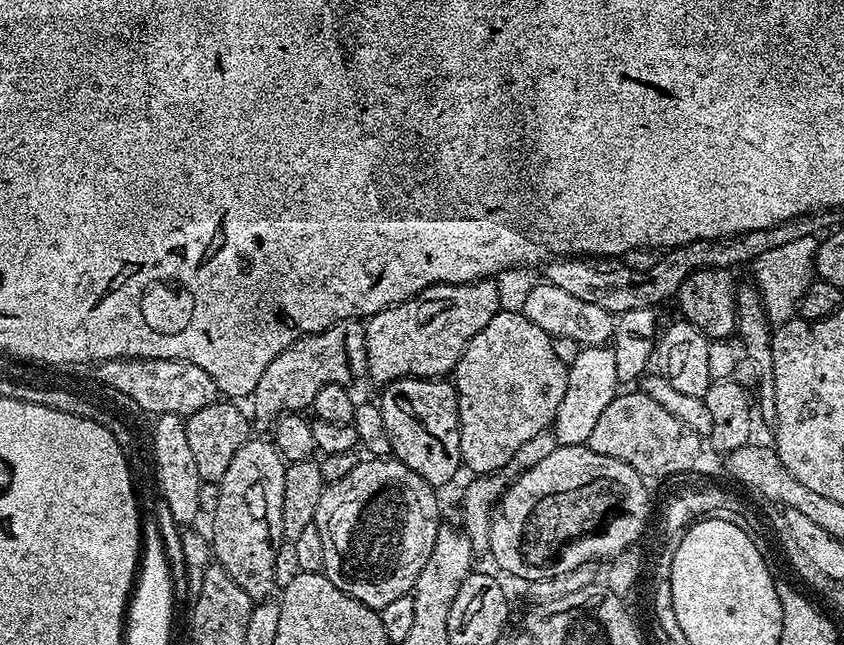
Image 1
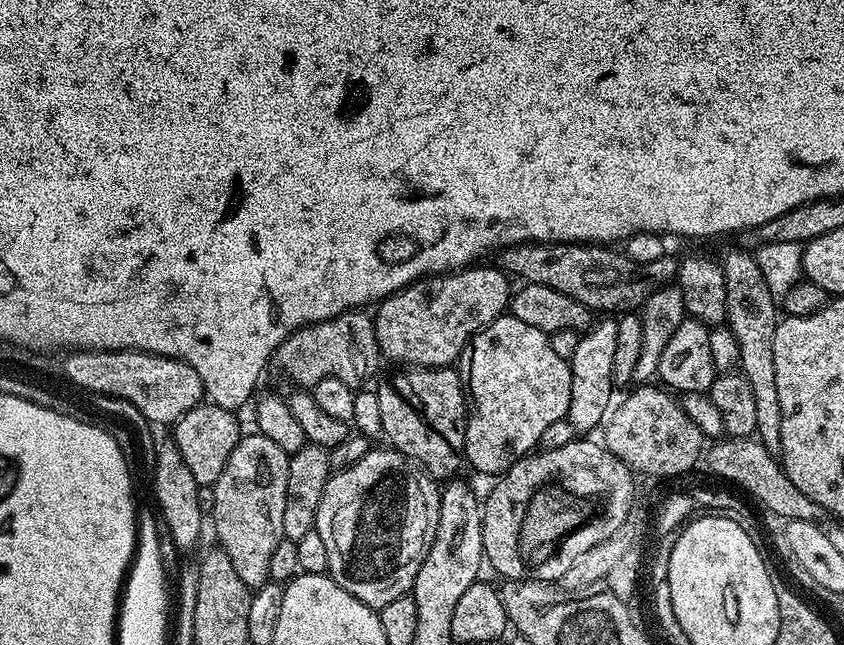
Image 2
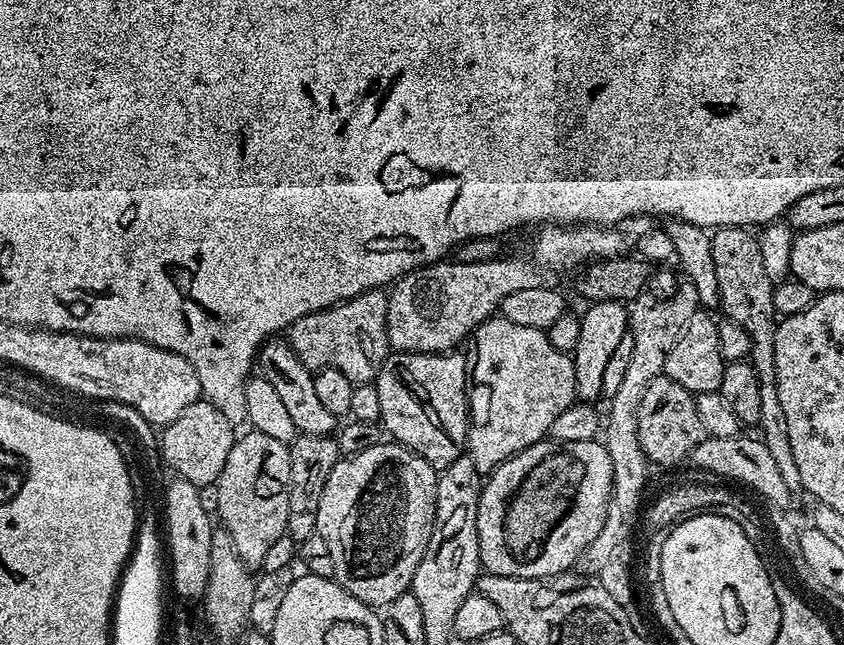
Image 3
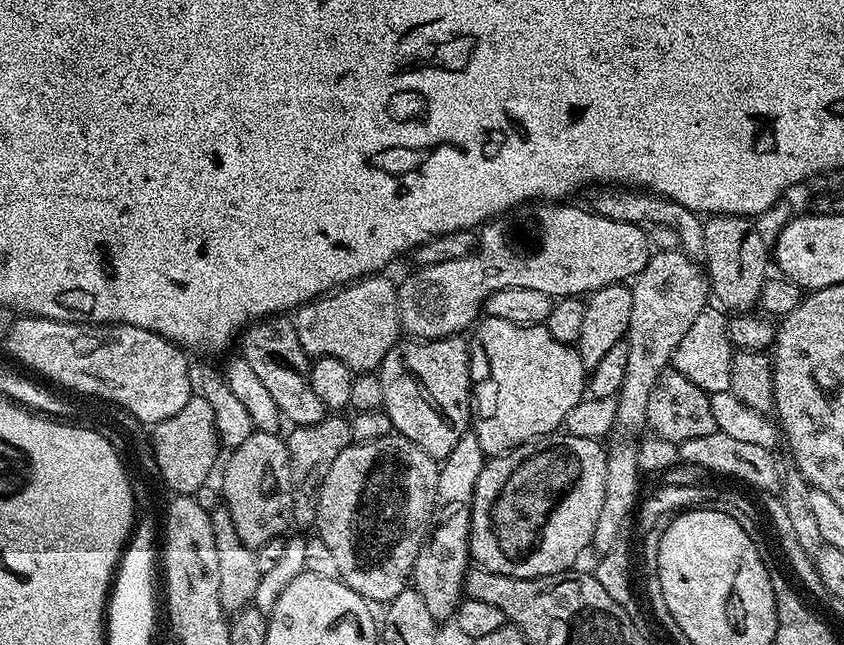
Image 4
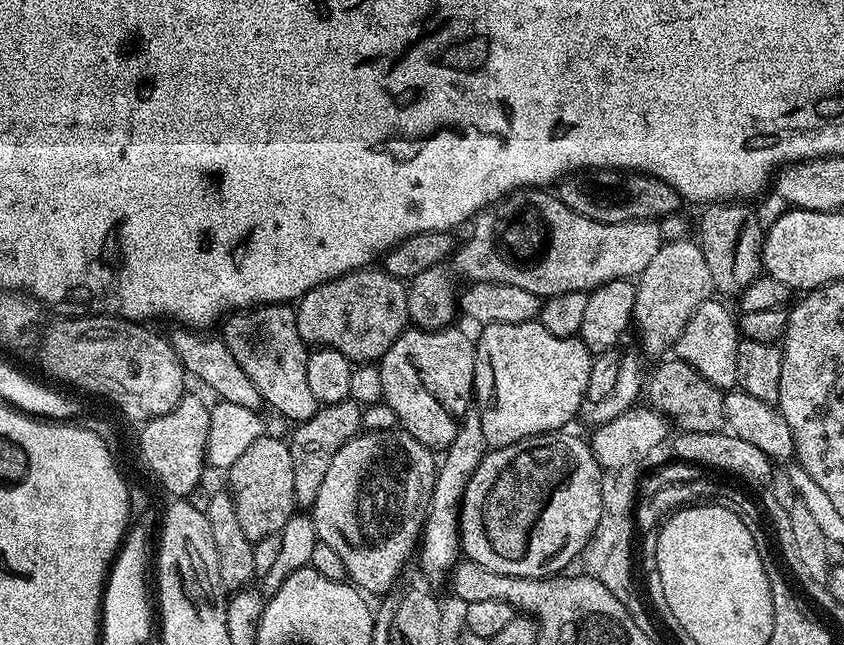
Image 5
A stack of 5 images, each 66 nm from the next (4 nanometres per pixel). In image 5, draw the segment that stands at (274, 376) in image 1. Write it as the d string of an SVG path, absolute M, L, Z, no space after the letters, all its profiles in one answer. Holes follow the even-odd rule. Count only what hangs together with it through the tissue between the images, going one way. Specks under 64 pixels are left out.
M357 270L348 272L325 284L314 286L301 296L295 305L298 334L308 346L333 348L338 350L353 362L376 362L394 346L394 342L409 327L408 319L408 289L405 281L398 280L383 270Z

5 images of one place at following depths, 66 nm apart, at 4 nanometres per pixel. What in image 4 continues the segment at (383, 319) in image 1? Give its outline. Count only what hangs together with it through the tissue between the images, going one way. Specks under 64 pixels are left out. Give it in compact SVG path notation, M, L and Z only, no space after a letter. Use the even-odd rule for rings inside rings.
M532 202L520 216L520 220L497 218L479 229L480 241L466 258L454 258L438 262L429 268L417 267L404 281L399 281L398 314L401 329L409 337L425 340L441 340L458 336L477 323L484 301L498 290L514 286L527 286L529 290L542 290L553 298L583 297L611 284L628 282L647 266L650 245L647 231L628 220L611 220L598 216L587 207L575 208L572 202Z

